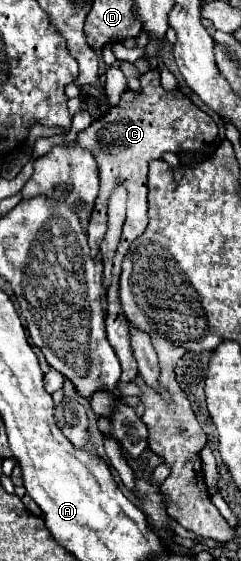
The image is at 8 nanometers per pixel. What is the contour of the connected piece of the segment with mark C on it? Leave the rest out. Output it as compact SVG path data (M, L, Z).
M150 69L140 75L140 91L126 89L126 93L120 97L118 107L110 107L100 119L96 119L92 125L88 125L82 133L78 133L78 143L88 149L100 169L100 195L96 197L92 217L88 223L88 243L92 249L92 255L98 253L98 247L102 243L102 237L106 233L106 201L112 193L112 189L120 183L128 189L128 209L126 209L126 221L122 225L122 235L116 247L114 255L114 267L112 267L112 285L108 289L108 315L106 315L106 333L108 341L114 347L120 363L122 363L122 381L132 381L138 373L136 361L130 351L130 335L128 335L128 321L122 313L120 297L118 297L118 279L120 279L120 265L122 259L130 247L130 243L144 233L148 225L148 201L146 201L146 173L148 163L152 159L162 159L162 153L172 151L178 153L187 151L191 153L205 153L207 148L216 139L218 127L210 115L190 103L186 95L180 91L164 91L160 85L160 69Z

